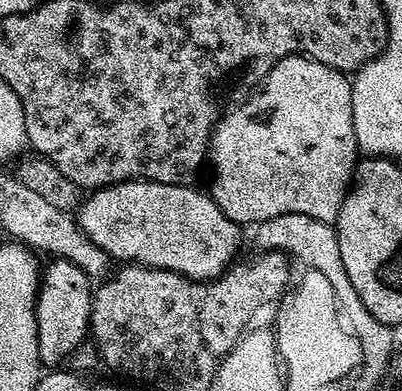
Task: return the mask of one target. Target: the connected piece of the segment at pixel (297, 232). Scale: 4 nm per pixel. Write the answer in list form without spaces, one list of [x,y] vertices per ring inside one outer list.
[[[283,214],[279,218],[271,218],[256,225],[255,232],[258,249],[284,252],[294,261],[302,260],[305,268],[321,269],[325,275],[329,275],[343,302],[347,304],[348,313],[355,314],[357,308],[362,308],[363,302],[359,294],[355,294],[355,286],[351,286],[347,270],[343,270],[343,258],[339,258],[339,242],[334,225],[320,224],[315,218],[307,218],[303,214]]]

